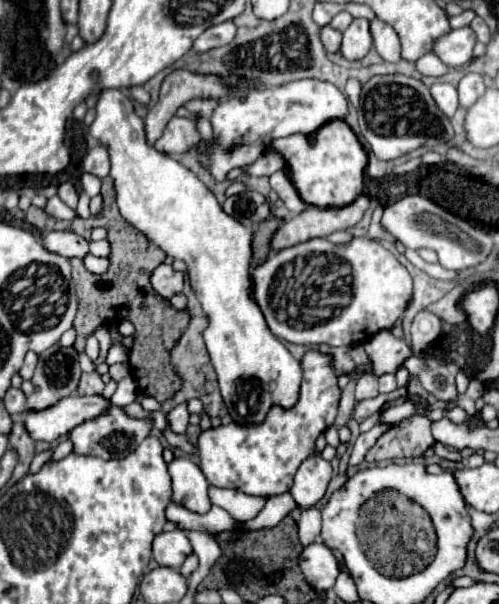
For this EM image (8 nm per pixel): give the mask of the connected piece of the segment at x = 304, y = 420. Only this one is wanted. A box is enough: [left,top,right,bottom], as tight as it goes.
[197,351,341,497]

